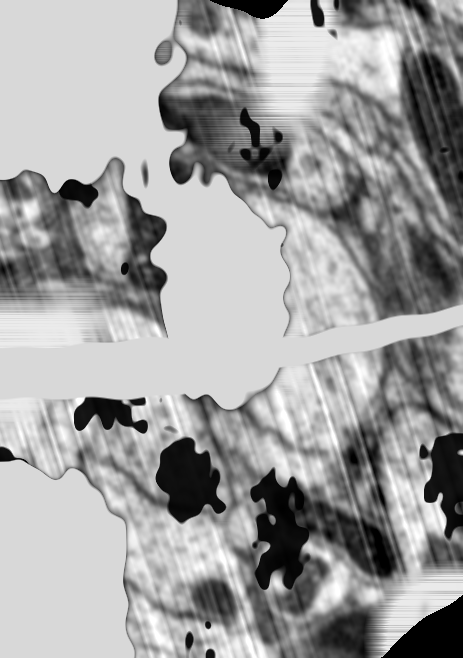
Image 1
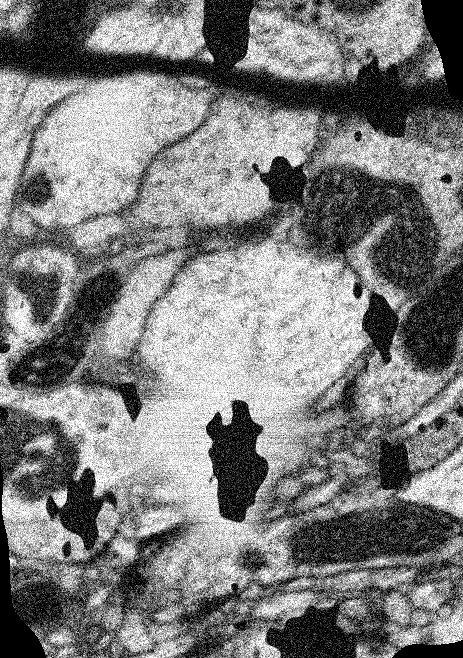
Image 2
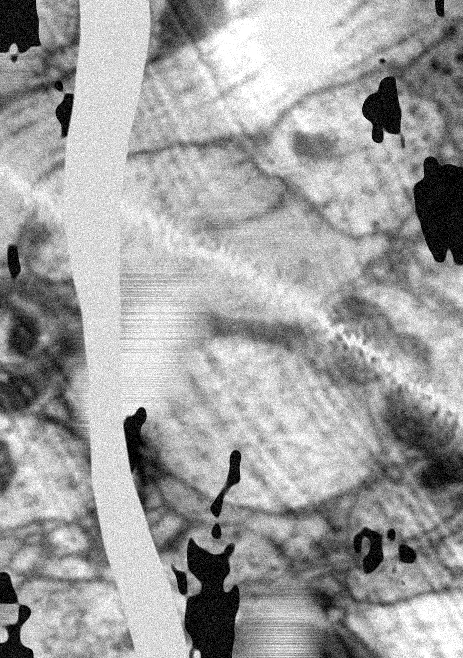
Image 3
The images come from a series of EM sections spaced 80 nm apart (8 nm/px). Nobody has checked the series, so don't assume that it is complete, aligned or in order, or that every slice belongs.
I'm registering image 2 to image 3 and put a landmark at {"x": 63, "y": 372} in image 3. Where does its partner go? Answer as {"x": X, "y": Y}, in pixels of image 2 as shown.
{"x": 91, "y": 331}

